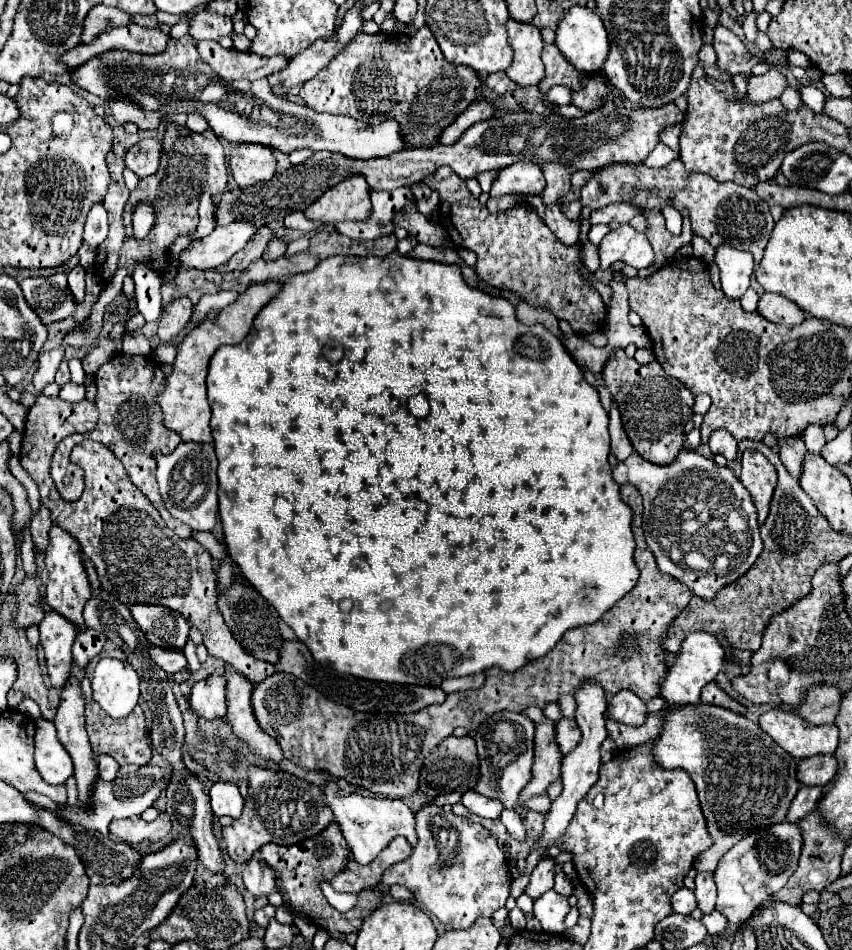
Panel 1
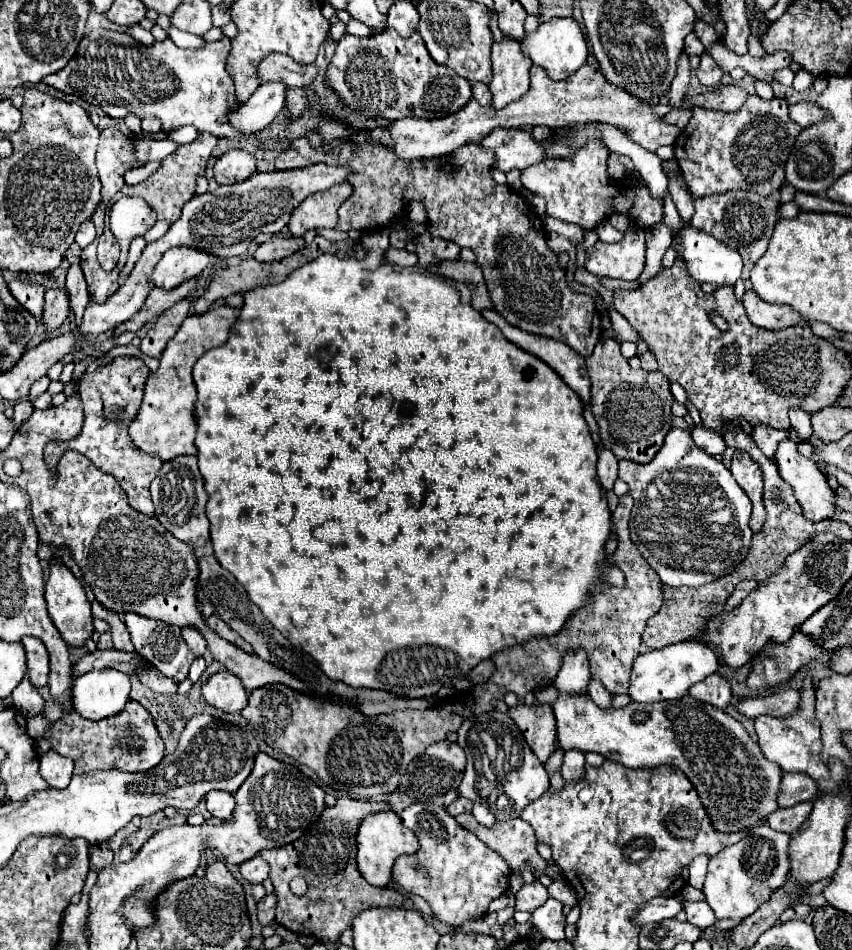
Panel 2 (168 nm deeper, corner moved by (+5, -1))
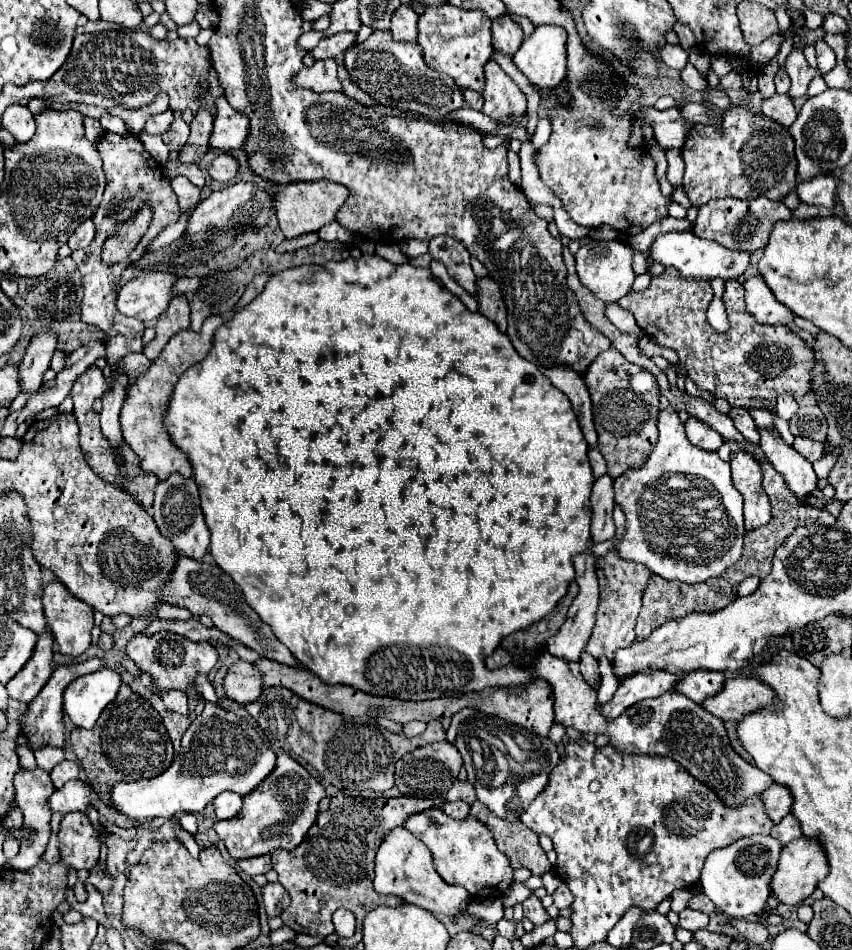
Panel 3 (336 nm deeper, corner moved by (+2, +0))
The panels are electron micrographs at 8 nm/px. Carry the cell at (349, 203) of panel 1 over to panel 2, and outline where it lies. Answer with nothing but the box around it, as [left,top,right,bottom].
[288,181,352,237]

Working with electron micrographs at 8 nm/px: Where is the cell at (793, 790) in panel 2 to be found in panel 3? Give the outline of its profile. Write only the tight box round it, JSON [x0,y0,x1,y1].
[761,784,793,822]

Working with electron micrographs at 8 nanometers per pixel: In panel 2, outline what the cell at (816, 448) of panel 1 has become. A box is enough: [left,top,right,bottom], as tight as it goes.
[790,409,812,437]

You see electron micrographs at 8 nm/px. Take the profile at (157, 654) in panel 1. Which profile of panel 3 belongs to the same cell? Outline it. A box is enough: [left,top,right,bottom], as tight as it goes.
[21,658,105,748]

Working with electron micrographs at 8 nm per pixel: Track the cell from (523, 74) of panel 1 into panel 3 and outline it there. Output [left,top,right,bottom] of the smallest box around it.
[483,60,527,124]

